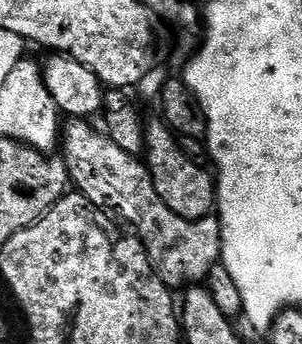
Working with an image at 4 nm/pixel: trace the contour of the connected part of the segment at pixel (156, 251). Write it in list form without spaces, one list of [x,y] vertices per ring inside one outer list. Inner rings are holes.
[[[73,121],[64,128],[63,131],[63,158],[72,186],[82,195],[86,195],[89,201],[110,216],[118,215],[121,219],[126,219],[134,227],[136,238],[145,245],[145,250],[149,253],[149,259],[153,263],[153,268],[157,270],[157,275],[171,289],[184,288],[186,285],[197,285],[208,280],[211,269],[221,263],[221,221],[216,217],[207,219],[191,220],[179,217],[179,213],[171,213],[167,205],[155,193],[155,185],[149,176],[149,168],[138,156],[131,153],[123,153],[115,141],[111,141],[108,134],[96,131],[89,121]]]

